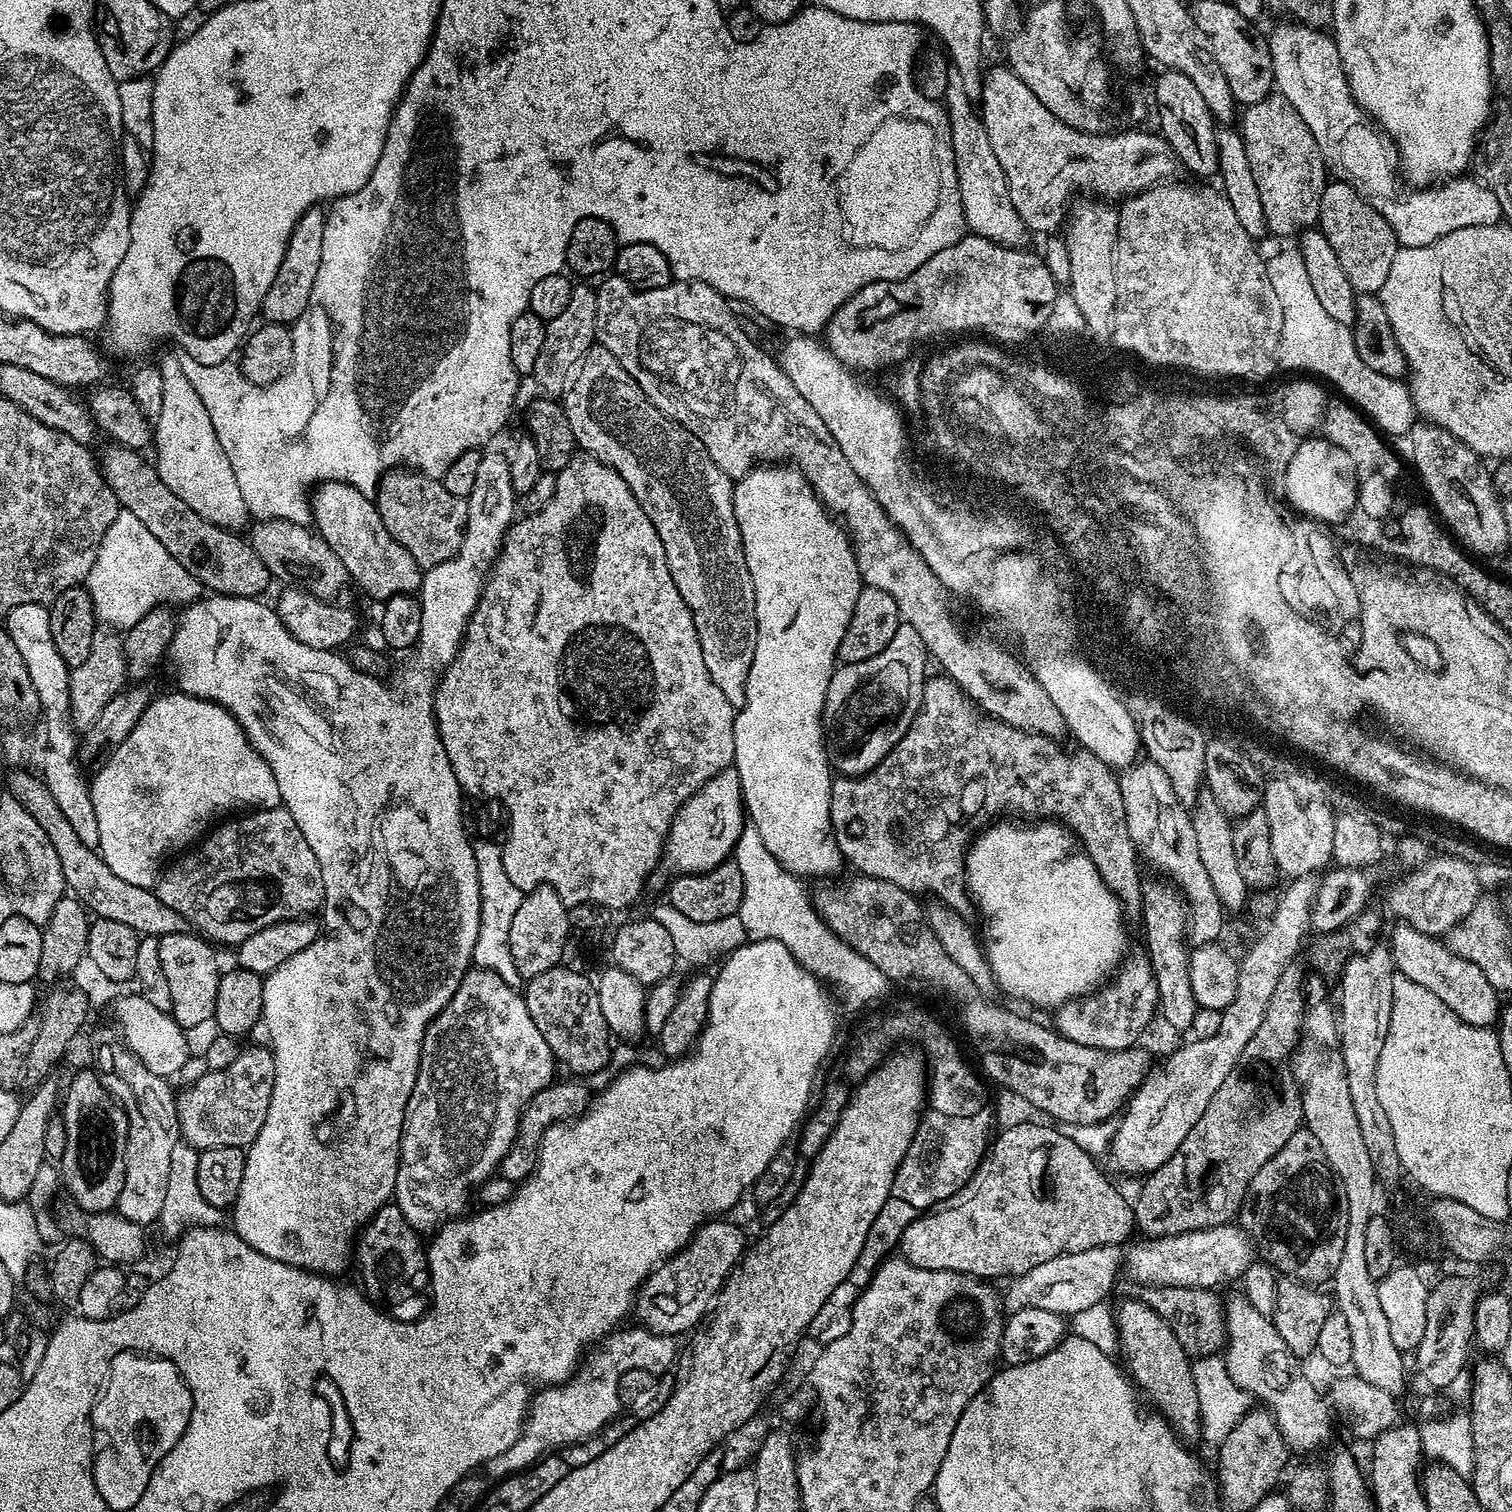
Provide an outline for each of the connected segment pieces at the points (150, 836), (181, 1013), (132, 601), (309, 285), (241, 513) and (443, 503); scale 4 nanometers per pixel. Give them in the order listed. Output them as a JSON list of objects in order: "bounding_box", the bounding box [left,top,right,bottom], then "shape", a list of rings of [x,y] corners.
[{"bounding_box":[90,690,281,888],"shape":[[[172,690],[169,696],[157,695],[153,699],[142,714],[138,726],[134,726],[134,730],[130,730],[126,742],[118,745],[112,752],[112,757],[101,766],[99,772],[91,777],[90,785],[95,817],[98,818],[99,837],[101,839],[98,847],[100,857],[106,862],[106,866],[110,866],[110,870],[114,870],[114,874],[118,874],[118,878],[123,878],[125,882],[130,882],[134,886],[142,886],[143,888],[152,888],[156,881],[159,880],[161,871],[169,857],[191,849],[213,827],[214,821],[217,819],[217,817],[215,818],[216,815],[224,818],[229,814],[239,813],[241,810],[281,807],[278,782],[274,782],[274,770],[270,770],[270,766],[264,761],[262,754],[258,754],[258,750],[254,750],[254,746],[246,738],[242,726],[238,726],[235,718],[222,706],[218,706],[209,700],[187,696],[179,690]]]},{"bounding_box":[158,930,222,1030],"shape":[[[192,930],[166,934],[159,937],[159,942],[158,958],[162,962],[162,971],[170,985],[170,1014],[185,1030],[200,1028],[212,1020],[214,1002],[218,998],[218,982],[222,975],[222,967],[220,968],[219,962],[216,961],[217,949],[205,937]]]},{"bounding_box":[84,509,204,630],"shape":[[[124,509],[115,516],[114,522],[103,536],[99,550],[96,551],[94,564],[84,584],[91,601],[94,602],[97,621],[105,627],[116,630],[133,628],[149,613],[150,609],[157,608],[162,603],[170,604],[176,599],[177,605],[182,606],[199,599],[204,592],[203,585],[162,546],[162,542],[158,541],[158,538],[155,538],[134,514]]]},{"bounding_box":[259,206,326,324],"shape":[[[317,206],[306,210],[302,218],[294,226],[294,234],[290,234],[290,242],[286,246],[286,254],[282,258],[282,266],[278,266],[278,274],[274,274],[274,282],[270,282],[270,290],[266,290],[266,298],[260,304],[259,315],[270,324],[295,324],[298,318],[308,309],[310,294],[314,290],[314,278],[318,278],[318,262],[322,262],[322,234],[326,230],[326,215],[323,207]]]},{"bounding_box":[154,355,250,530],"shape":[[[179,355],[162,357],[158,367],[162,374],[162,410],[154,418],[157,474],[194,514],[206,518],[206,522],[214,522],[219,528],[240,530],[250,520],[246,502],[242,502],[238,478],[234,478],[234,470],[230,470],[230,458],[226,458],[222,446],[218,446],[218,434],[214,434],[210,414],[206,414],[198,390],[190,386]]]},{"bounding_box":[374,470,468,570],"shape":[[[393,470],[381,478],[374,493],[374,503],[382,518],[382,526],[403,548],[410,558],[427,570],[454,558],[462,546],[464,527],[468,521],[468,501],[450,494],[446,486],[434,476],[424,476],[415,470]]]}]

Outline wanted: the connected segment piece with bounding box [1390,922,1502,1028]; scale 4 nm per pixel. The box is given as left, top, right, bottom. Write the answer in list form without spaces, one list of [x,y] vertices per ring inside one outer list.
[[[1403,922],[1395,925],[1397,928],[1392,932],[1392,944],[1390,951],[1395,971],[1399,975],[1410,978],[1410,982],[1418,982],[1418,986],[1426,986],[1430,994],[1435,994],[1437,998],[1442,998],[1462,1022],[1470,1026],[1479,1028],[1492,1028],[1500,1019],[1502,1007],[1501,997],[1486,982],[1486,974],[1474,966],[1474,962],[1466,962],[1466,958],[1458,958],[1447,946],[1443,939],[1427,936],[1414,926]]]

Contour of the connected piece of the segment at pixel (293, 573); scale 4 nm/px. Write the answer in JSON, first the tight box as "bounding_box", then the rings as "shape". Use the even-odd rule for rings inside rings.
{"bounding_box":[251,520,349,601],"shape":[[[260,520],[251,525],[252,549],[266,562],[269,577],[289,576],[289,581],[305,588],[319,600],[335,601],[344,592],[344,584],[349,583],[346,566],[338,559],[338,554],[330,550],[330,546],[321,538],[319,532],[303,524],[295,524],[289,520]]]}

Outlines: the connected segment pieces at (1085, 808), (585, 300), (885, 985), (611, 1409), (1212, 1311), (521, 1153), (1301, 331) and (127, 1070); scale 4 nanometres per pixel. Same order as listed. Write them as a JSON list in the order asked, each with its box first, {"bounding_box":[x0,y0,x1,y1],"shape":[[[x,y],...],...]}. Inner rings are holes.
[{"bounding_box":[832,675,1142,914],"shape":[[[935,675],[925,679],[920,709],[902,742],[898,742],[898,746],[894,746],[894,750],[866,775],[837,775],[832,781],[832,836],[845,861],[853,864],[857,873],[894,882],[894,886],[902,886],[913,894],[929,892],[932,895],[929,897],[964,914],[968,904],[970,908],[964,858],[974,833],[993,818],[1003,817],[1000,816],[1003,812],[1025,812],[1028,815],[1025,817],[1055,818],[1071,828],[1079,847],[1088,853],[1090,862],[1094,862],[1102,882],[1110,886],[1124,905],[1125,913],[1139,913],[1142,908],[1142,864],[1130,838],[1130,830],[1126,830],[1126,810],[1122,806],[1117,773],[1084,748],[1076,746],[1073,752],[1067,752],[1059,739],[1040,732],[1018,730],[1000,720],[993,720],[987,712],[981,712],[949,676]]]},{"bounding_box":[532,283,597,394],"shape":[[[577,283],[570,294],[570,302],[566,302],[566,307],[562,309],[562,314],[547,321],[546,339],[542,342],[542,350],[538,350],[538,358],[532,371],[534,380],[548,391],[545,393],[560,394],[565,391],[566,381],[573,375],[574,369],[584,359],[596,339],[597,289],[588,284],[591,283]]]},{"bounding_box":[734,826,890,1008],"shape":[[[746,826],[742,830],[736,843],[734,859],[738,870],[742,872],[742,902],[738,914],[749,941],[782,942],[782,946],[794,954],[796,961],[810,975],[825,985],[833,984],[852,1008],[872,1004],[887,994],[890,982],[886,974],[882,974],[874,962],[862,958],[858,950],[854,950],[841,936],[835,936],[824,925],[816,909],[809,903],[809,893],[804,893],[805,881],[785,870],[778,858],[766,850],[762,838],[758,838],[756,828]]]},{"bounding_box":[486,1326,678,1477],"shape":[[[643,1326],[635,1327],[625,1327],[605,1336],[599,1346],[593,1347],[581,1359],[569,1380],[564,1384],[554,1384],[551,1388],[541,1388],[533,1396],[528,1405],[524,1429],[514,1446],[510,1446],[510,1450],[502,1450],[498,1458],[488,1461],[486,1472],[489,1477],[512,1477],[531,1467],[541,1457],[555,1453],[565,1444],[585,1440],[607,1424],[613,1423],[622,1411],[618,1386],[626,1370],[651,1368],[657,1374],[664,1374],[677,1363],[678,1347],[676,1348],[677,1341],[673,1337],[652,1332]]]},{"bounding_box":[1135,1286,1228,1357],"shape":[[[1140,1286],[1135,1289],[1135,1299],[1150,1306],[1156,1313],[1171,1324],[1184,1342],[1189,1357],[1217,1355],[1225,1347],[1228,1331],[1224,1321],[1225,1301],[1220,1300],[1220,1292],[1210,1288],[1154,1288]]]},{"bounding_box":[498,1080,592,1184],"shape":[[[580,1080],[574,1082],[555,1081],[534,1094],[530,1102],[524,1105],[520,1112],[519,1129],[511,1150],[504,1155],[503,1162],[498,1169],[499,1177],[508,1179],[512,1184],[518,1184],[529,1178],[537,1164],[537,1154],[540,1147],[542,1131],[549,1125],[566,1122],[583,1115],[592,1100],[589,1088]]]},{"bounding_box":[1266,247,1418,438],"shape":[[[1299,247],[1284,248],[1272,257],[1269,255],[1266,274],[1278,298],[1278,306],[1282,306],[1282,334],[1277,352],[1279,367],[1324,376],[1350,404],[1368,416],[1381,433],[1400,438],[1409,434],[1418,418],[1409,387],[1401,379],[1380,375],[1366,366],[1358,355],[1351,327],[1334,321],[1318,302]]]},{"bounding_box":[96,1032,182,1225],"shape":[[[113,1032],[101,1034],[100,1045],[96,1048],[96,1060],[100,1063],[99,1071],[103,1073],[104,1084],[116,1097],[128,1119],[124,1181],[122,1194],[118,1194],[115,1211],[122,1218],[135,1224],[155,1225],[162,1214],[162,1202],[166,1202],[170,1154],[173,1153],[174,1146],[182,1140],[176,1113],[177,1093],[165,1077],[150,1074],[150,1070],[142,1066],[142,1062],[129,1050],[123,1039]]]}]

